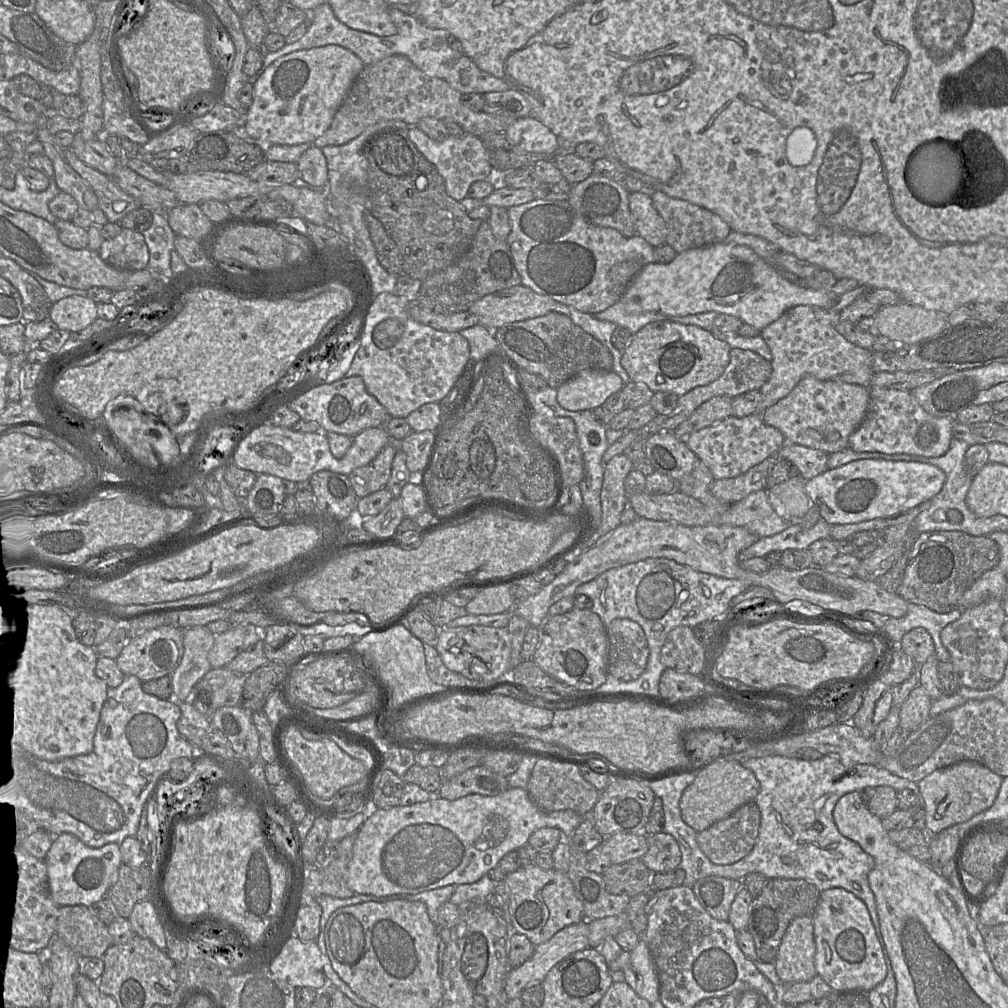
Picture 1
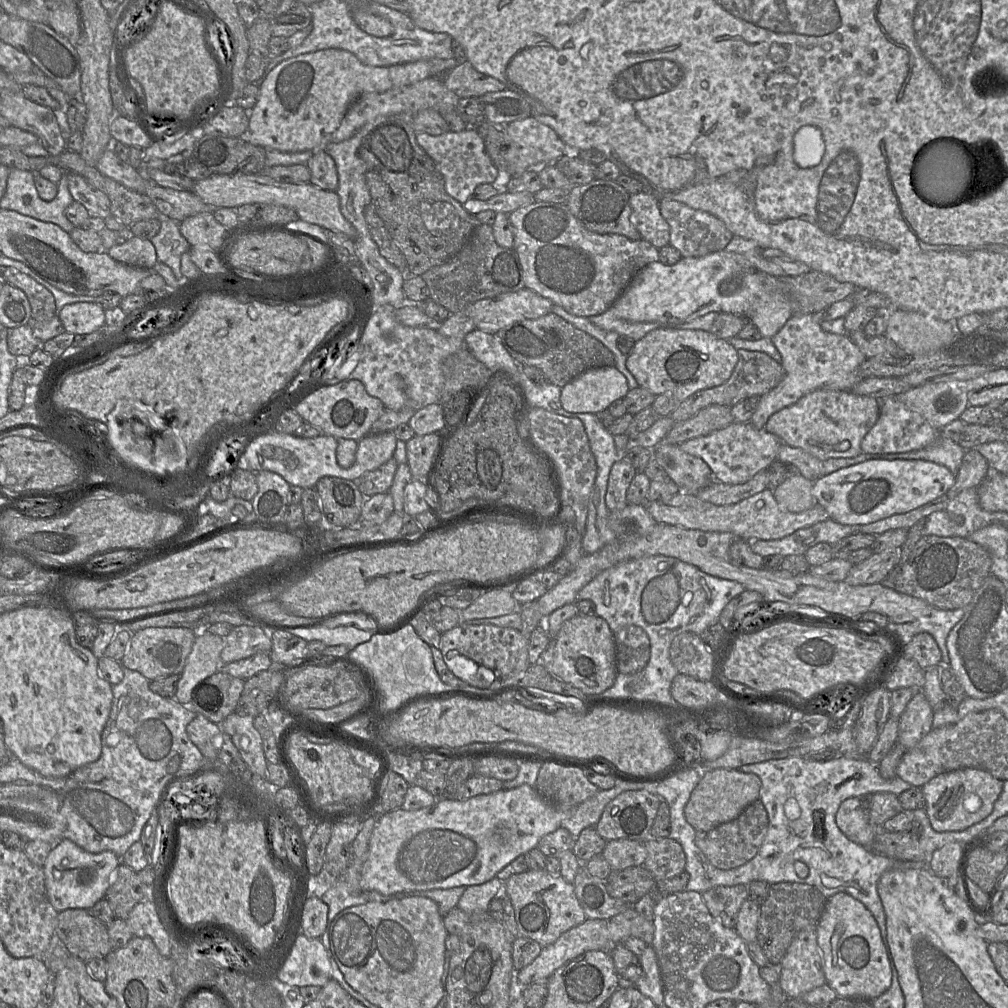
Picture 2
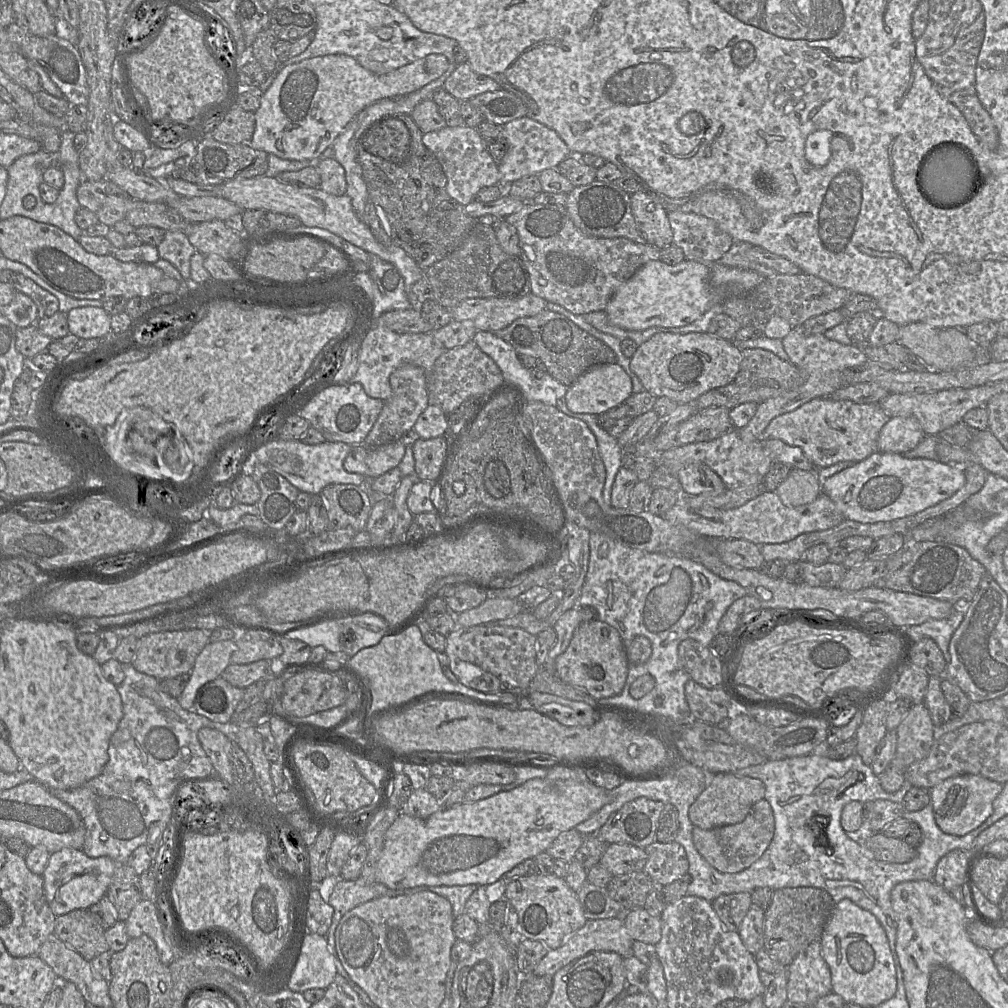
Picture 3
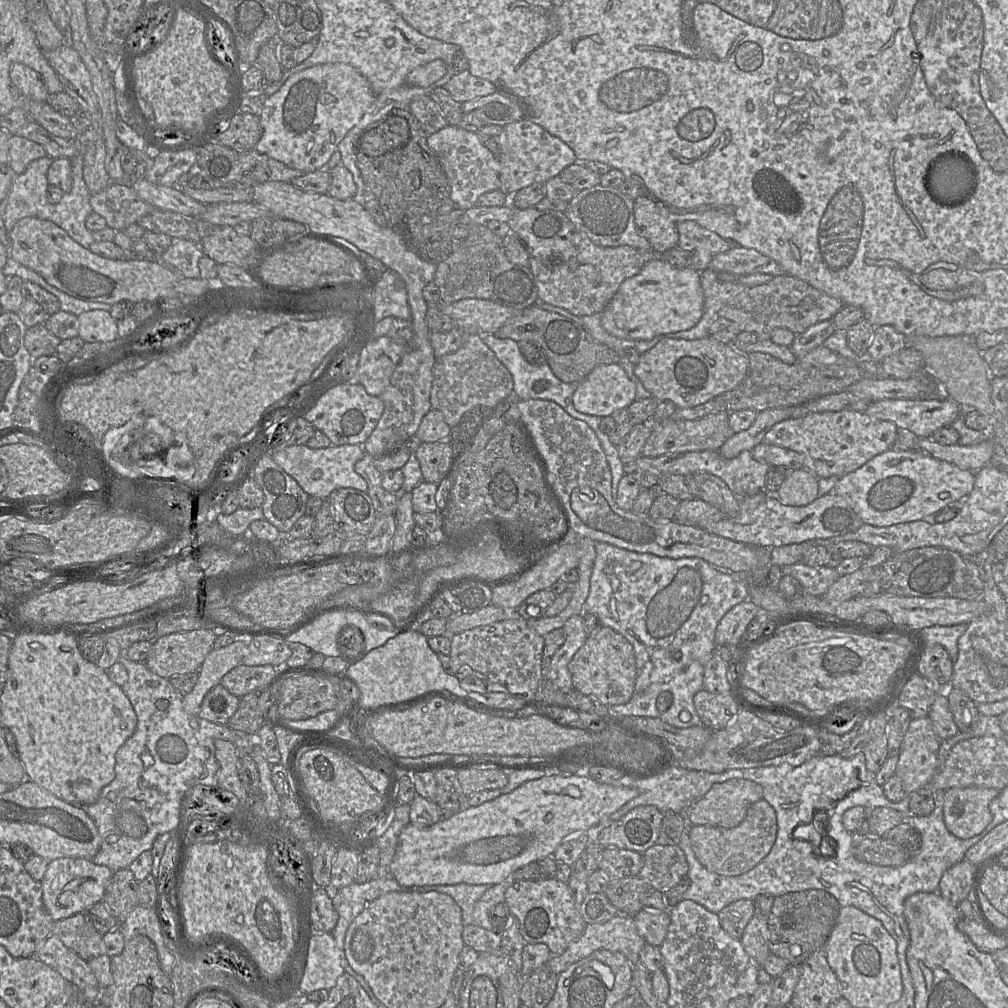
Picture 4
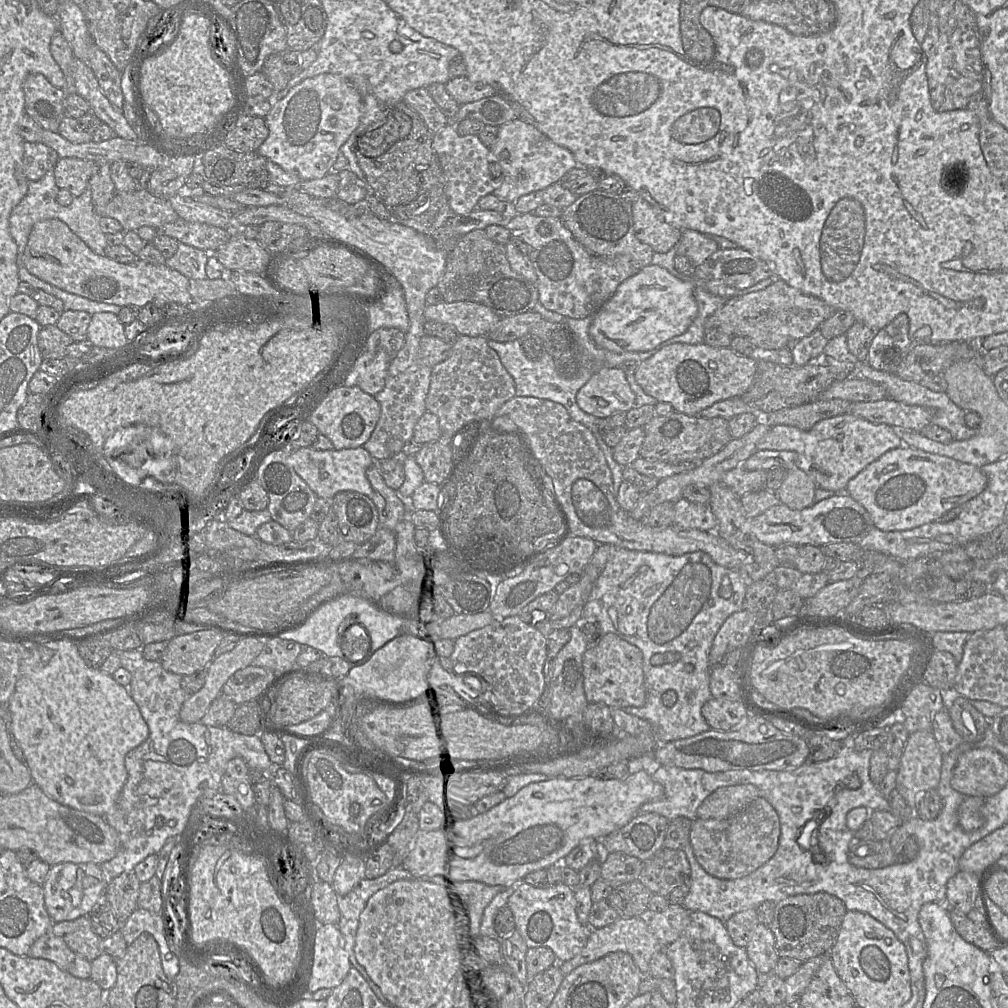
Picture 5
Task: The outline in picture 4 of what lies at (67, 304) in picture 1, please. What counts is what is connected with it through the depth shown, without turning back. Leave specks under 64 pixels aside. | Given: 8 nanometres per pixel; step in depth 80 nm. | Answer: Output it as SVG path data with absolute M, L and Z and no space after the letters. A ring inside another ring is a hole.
M90 310L78 315L78 336L85 342L109 342L118 337L117 320L105 310Z

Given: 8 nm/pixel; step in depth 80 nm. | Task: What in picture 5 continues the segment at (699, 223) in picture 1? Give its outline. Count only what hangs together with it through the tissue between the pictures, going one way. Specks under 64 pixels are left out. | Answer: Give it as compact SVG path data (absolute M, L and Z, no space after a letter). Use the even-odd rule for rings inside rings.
M687 229L682 230L677 252L688 258L695 268L704 263L718 249L717 241L711 236Z

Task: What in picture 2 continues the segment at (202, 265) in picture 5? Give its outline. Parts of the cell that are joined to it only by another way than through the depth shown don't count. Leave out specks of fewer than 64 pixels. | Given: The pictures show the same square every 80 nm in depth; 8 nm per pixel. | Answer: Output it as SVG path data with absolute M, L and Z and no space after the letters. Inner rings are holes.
M162 217L159 232L150 241L155 247L157 261L169 266L179 280L186 279L180 269L181 256L189 252L191 246L182 236L179 223L168 217Z

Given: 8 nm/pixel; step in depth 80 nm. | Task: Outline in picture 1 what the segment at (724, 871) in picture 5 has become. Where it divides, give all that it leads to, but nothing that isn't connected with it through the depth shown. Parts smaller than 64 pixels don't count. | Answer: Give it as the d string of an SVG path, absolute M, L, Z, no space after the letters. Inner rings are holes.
M755 802L746 803L726 818L697 832L698 845L714 864L733 864L752 851L760 820L760 810Z

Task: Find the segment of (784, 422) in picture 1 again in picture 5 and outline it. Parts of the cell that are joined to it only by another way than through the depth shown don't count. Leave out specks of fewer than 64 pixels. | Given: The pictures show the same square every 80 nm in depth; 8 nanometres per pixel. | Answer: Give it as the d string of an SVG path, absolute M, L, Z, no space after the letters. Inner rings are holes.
M843 413L817 422L809 430L800 430L793 426L776 425L757 443L756 450L792 451L796 453L796 467L808 474L817 487L834 493L846 493L848 482L866 468L870 463L880 458L889 450L902 446L901 432L887 424L874 424L851 413Z

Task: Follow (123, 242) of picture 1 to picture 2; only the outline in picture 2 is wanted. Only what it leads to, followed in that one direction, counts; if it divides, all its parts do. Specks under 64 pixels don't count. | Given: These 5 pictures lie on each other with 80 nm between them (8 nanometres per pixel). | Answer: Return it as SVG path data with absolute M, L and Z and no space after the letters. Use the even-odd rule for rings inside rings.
M134 236L122 244L115 244L107 253L116 261L151 269L157 262L154 245L150 240Z

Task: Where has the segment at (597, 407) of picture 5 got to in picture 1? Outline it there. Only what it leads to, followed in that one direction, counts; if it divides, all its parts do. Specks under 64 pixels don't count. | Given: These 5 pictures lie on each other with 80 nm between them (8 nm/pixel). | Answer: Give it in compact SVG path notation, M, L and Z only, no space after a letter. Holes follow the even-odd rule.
M585 369L557 388L557 401L570 411L592 410L623 386L623 380L613 370Z

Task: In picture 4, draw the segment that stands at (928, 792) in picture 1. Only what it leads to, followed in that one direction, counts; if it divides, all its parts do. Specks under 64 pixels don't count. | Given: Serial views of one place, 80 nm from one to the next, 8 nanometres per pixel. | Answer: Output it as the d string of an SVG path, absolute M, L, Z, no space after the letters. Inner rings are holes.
M950 788L945 791L943 818L946 828L960 839L980 834L992 821L989 805L999 795L993 788Z

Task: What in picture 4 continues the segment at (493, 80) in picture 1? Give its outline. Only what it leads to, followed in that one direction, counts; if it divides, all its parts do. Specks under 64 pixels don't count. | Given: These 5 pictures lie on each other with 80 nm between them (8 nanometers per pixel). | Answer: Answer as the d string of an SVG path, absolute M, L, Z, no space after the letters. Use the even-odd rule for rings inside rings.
M469 70L456 73L444 87L461 104L497 91L492 82L473 76Z

